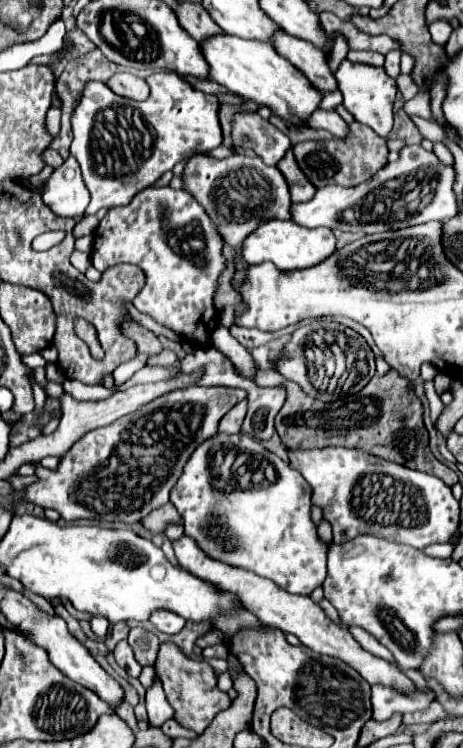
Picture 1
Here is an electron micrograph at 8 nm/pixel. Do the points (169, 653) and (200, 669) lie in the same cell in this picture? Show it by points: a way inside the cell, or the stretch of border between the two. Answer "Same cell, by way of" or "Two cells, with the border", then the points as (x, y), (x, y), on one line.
Same cell, by way of (184, 666)

